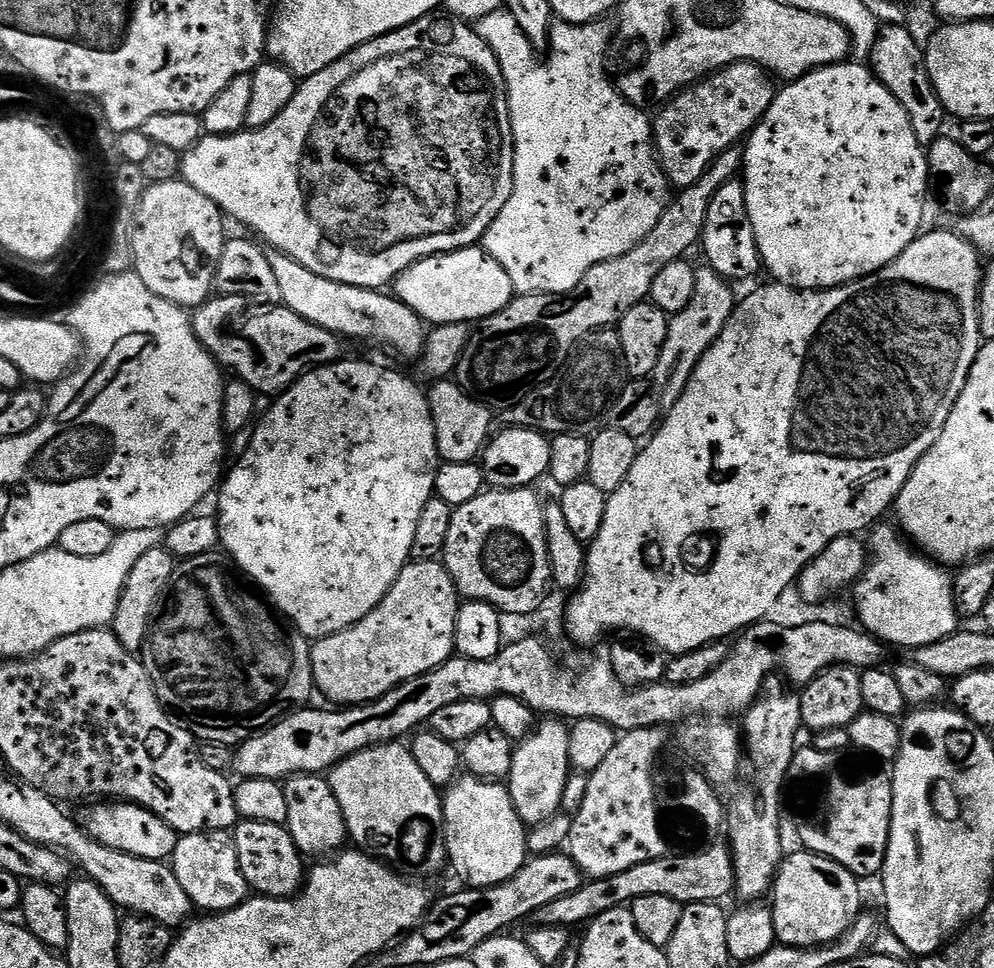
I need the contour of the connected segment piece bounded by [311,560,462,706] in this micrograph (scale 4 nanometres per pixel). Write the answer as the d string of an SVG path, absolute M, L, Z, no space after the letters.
M412 560L398 574L394 586L382 598L382 602L366 618L338 634L315 641L312 650L312 682L320 692L336 706L368 704L391 688L397 688L410 678L418 678L447 660L452 659L455 649L455 620L462 600L458 595L450 574L440 560Z

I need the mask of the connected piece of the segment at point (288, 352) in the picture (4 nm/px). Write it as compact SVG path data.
M217 295L215 298L209 298L205 300L204 303L201 304L199 308L195 309L194 315L191 317L192 329L194 330L194 334L198 338L198 342L202 342L202 346L206 349L206 351L210 353L211 356L214 357L214 359L216 360L216 363L220 365L221 369L223 369L225 373L231 374L233 377L235 377L235 379L241 380L242 382L246 382L256 393L279 394L291 388L292 385L295 384L296 381L299 380L300 377L303 376L305 372L311 372L313 368L322 368L324 367L325 364L334 364L336 363L337 360L341 359L341 356L342 356L342 352L340 352L340 344L342 345L341 337L335 336L335 334L333 334L330 330L322 330L322 326L314 326L314 322L306 322L306 318L302 318L298 314L294 314L288 308L285 308L283 306L268 306L268 307L265 307L263 310L256 310L260 312L240 312L237 314L237 316L232 316L232 304L234 304L234 300L233 300L233 297L231 296Z

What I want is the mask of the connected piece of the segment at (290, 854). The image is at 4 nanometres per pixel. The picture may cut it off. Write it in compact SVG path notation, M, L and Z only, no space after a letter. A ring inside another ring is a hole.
M240 820L232 840L237 848L241 872L253 893L287 898L300 891L306 879L306 860L285 825Z

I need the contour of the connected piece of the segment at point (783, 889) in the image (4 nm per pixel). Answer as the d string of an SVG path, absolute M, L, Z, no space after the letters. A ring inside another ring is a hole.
M803 850L785 855L776 871L776 880L770 893L770 907L774 918L776 939L783 946L798 946L799 948L817 948L823 944L834 943L856 917L861 915L860 884L861 881L853 874L851 868L843 868L836 860L820 856L815 850Z

